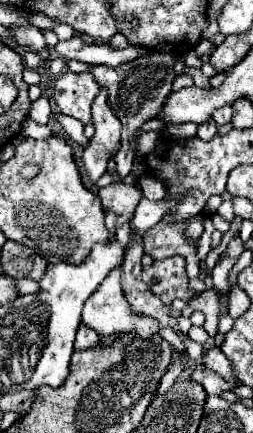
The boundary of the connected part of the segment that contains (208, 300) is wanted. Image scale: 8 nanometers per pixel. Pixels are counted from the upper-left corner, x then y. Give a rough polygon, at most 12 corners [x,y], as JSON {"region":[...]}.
{"region":[[204,290],[188,300],[188,306],[204,312],[204,330],[216,336],[218,298],[214,290]]}

